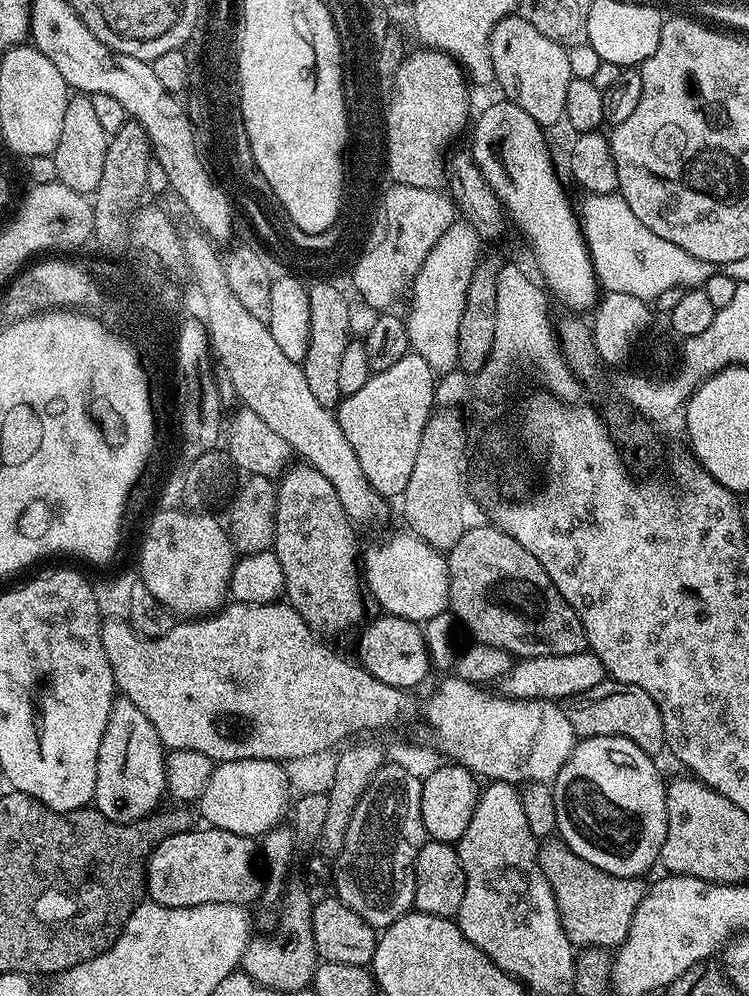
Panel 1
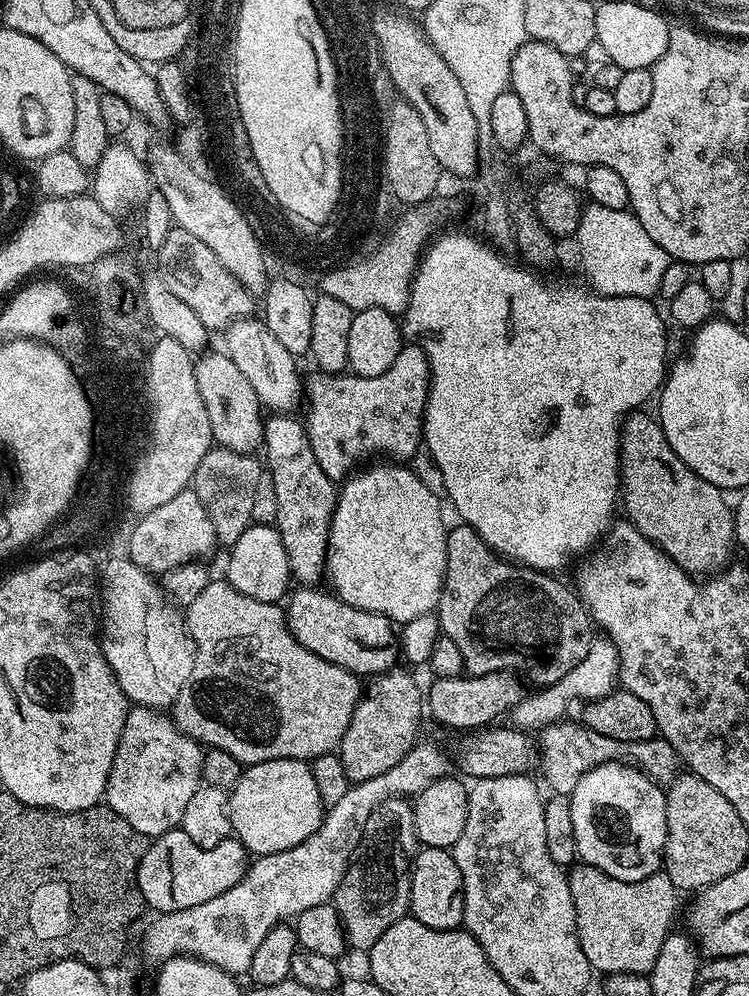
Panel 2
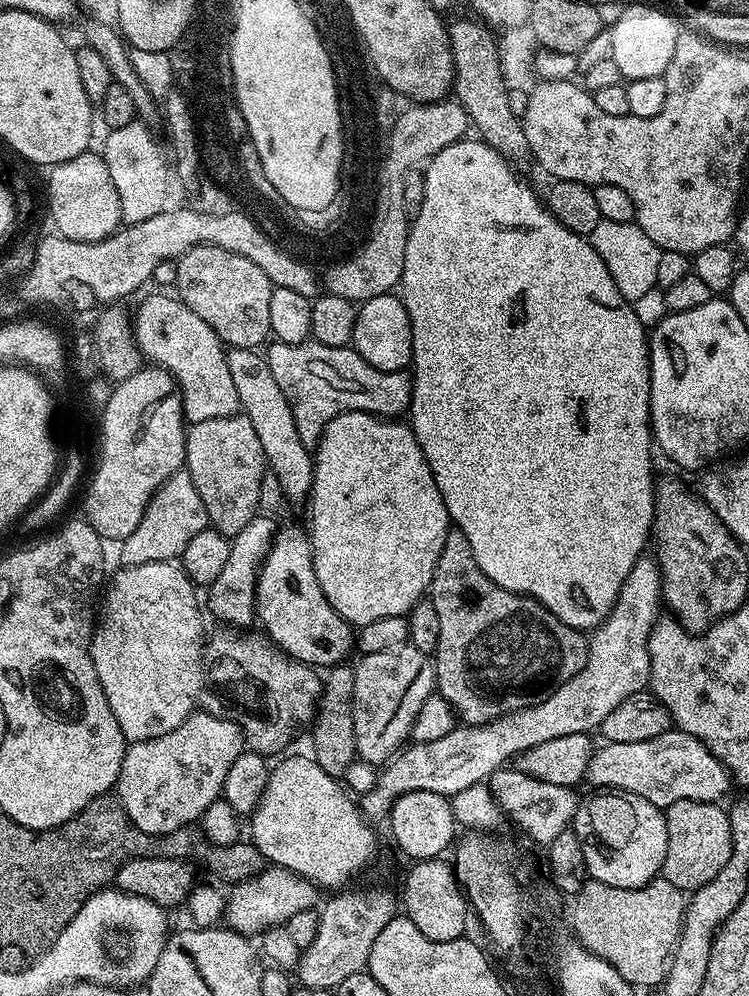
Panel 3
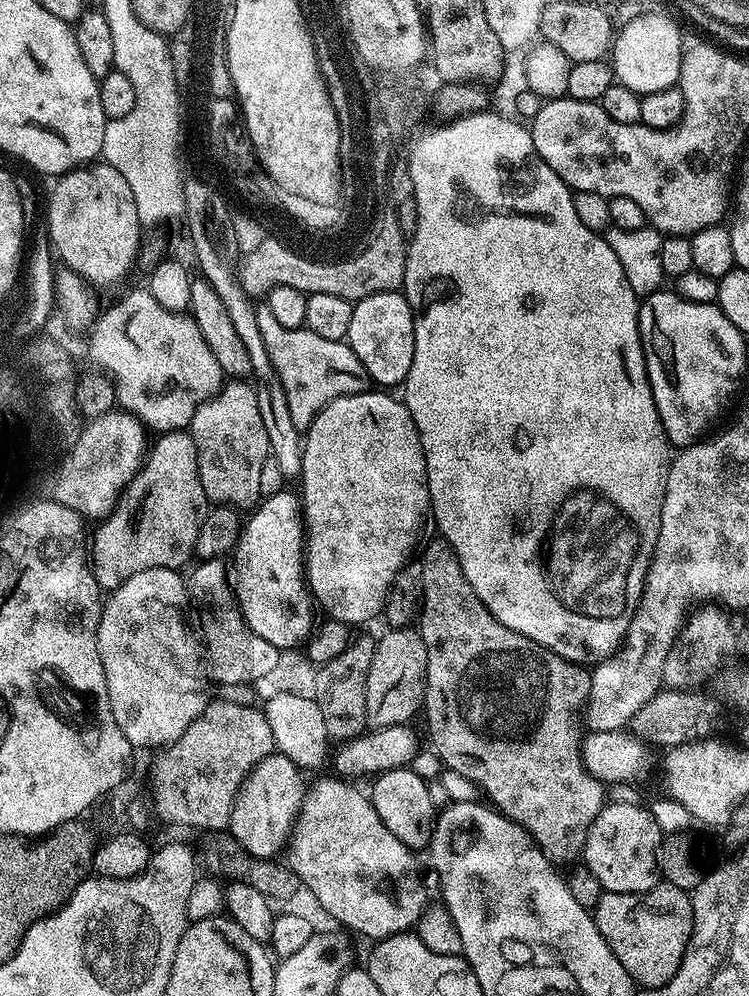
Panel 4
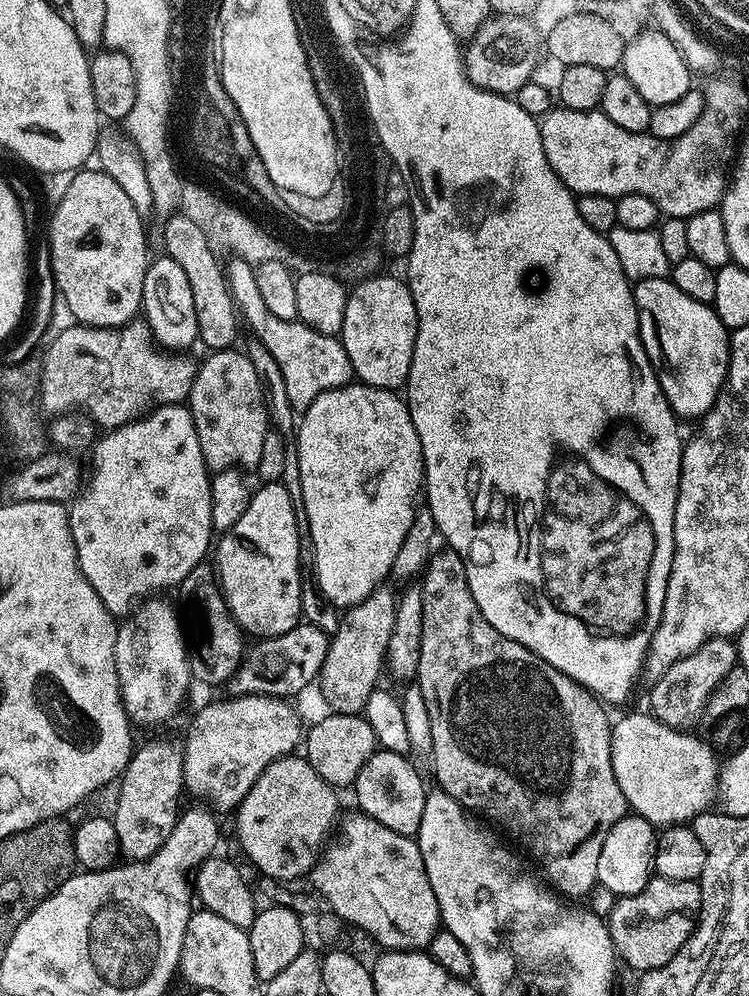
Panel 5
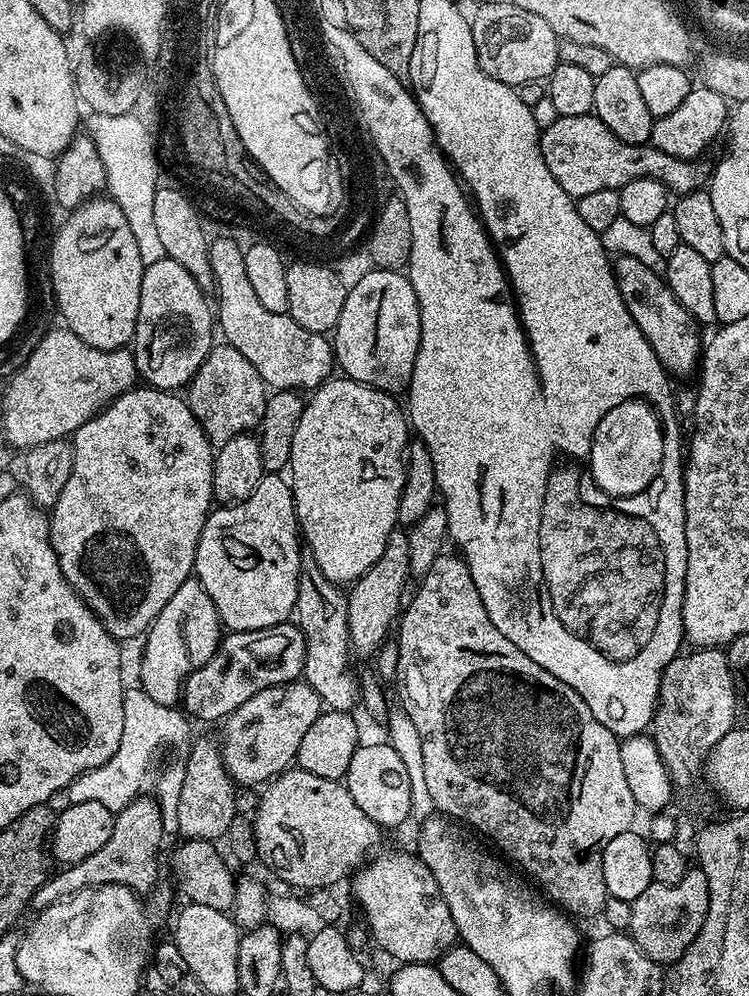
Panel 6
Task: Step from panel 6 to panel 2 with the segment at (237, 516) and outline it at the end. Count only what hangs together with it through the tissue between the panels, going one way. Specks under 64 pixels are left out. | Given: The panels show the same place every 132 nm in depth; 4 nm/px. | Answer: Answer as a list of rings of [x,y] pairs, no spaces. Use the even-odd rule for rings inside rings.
[[[300,586],[287,597],[288,629],[294,638],[298,638],[306,650],[318,654],[318,658],[326,658],[326,662],[334,662],[334,666],[342,666],[361,678],[373,678],[395,669],[398,664],[398,632],[393,621],[387,620],[380,612],[358,610],[331,591],[320,590],[316,586]]]

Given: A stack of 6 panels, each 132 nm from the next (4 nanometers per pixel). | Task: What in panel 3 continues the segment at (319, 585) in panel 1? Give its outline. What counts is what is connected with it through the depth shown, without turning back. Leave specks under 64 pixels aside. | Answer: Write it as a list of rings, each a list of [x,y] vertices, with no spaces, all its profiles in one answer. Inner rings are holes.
[[[228,348],[227,354],[230,378],[234,378],[234,390],[238,390],[240,412],[250,418],[250,426],[254,426],[254,431],[258,433],[267,471],[282,482],[282,490],[289,501],[307,501],[312,490],[314,456],[309,445],[298,438],[298,426],[294,426],[290,402],[286,402],[286,394],[282,394],[278,382],[274,382],[267,359],[254,348]]]

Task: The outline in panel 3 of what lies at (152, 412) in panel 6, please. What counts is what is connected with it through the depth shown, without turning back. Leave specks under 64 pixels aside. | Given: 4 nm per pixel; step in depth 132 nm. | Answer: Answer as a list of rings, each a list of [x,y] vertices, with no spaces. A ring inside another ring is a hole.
[[[181,470],[174,473],[152,495],[142,514],[142,522],[138,522],[138,530],[134,530],[134,534],[130,534],[119,545],[120,556],[125,565],[175,561],[183,557],[190,538],[207,527],[209,523],[206,506],[202,506],[202,498],[198,498],[198,490],[194,490],[190,474]]]

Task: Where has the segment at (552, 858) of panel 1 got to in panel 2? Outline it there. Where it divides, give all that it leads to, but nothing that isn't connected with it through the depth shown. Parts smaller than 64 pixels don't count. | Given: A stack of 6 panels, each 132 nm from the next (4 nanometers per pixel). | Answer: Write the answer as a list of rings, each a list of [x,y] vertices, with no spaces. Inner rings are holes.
[[[577,862],[567,869],[566,875],[570,886],[570,898],[574,898],[574,914],[582,954],[586,954],[586,962],[590,962],[593,970],[597,973],[604,972],[603,974],[608,976],[643,976],[651,972],[654,958],[658,958],[658,950],[662,950],[662,942],[673,931],[672,919],[676,916],[678,893],[665,872],[657,870],[653,876],[647,876],[638,882],[622,882],[618,878],[610,878],[610,874],[594,866]]]

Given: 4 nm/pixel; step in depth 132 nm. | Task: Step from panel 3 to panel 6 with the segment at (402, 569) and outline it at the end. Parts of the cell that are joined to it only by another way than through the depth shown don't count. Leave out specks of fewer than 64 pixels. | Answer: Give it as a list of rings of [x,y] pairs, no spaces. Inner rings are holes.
[[[329,378],[315,389],[307,397],[304,409],[302,410],[302,418],[298,418],[298,430],[294,430],[294,450],[292,451],[292,463],[290,465],[290,483],[292,485],[292,497],[294,498],[294,506],[296,507],[296,518],[298,527],[302,533],[306,546],[310,550],[314,550],[314,562],[318,562],[318,570],[322,570],[322,574],[326,574],[326,578],[330,578],[333,583],[339,586],[348,586],[360,579],[362,574],[366,574],[366,570],[370,570],[370,566],[374,566],[374,562],[378,562],[378,558],[382,558],[382,550],[386,550],[386,542],[390,538],[390,534],[397,531],[398,528],[398,506],[402,498],[402,486],[406,482],[406,474],[404,466],[406,463],[406,453],[410,443],[410,421],[406,415],[405,409],[402,407],[395,395],[391,392],[383,392],[377,388],[371,388],[365,384],[360,384],[356,380],[347,378]]]

